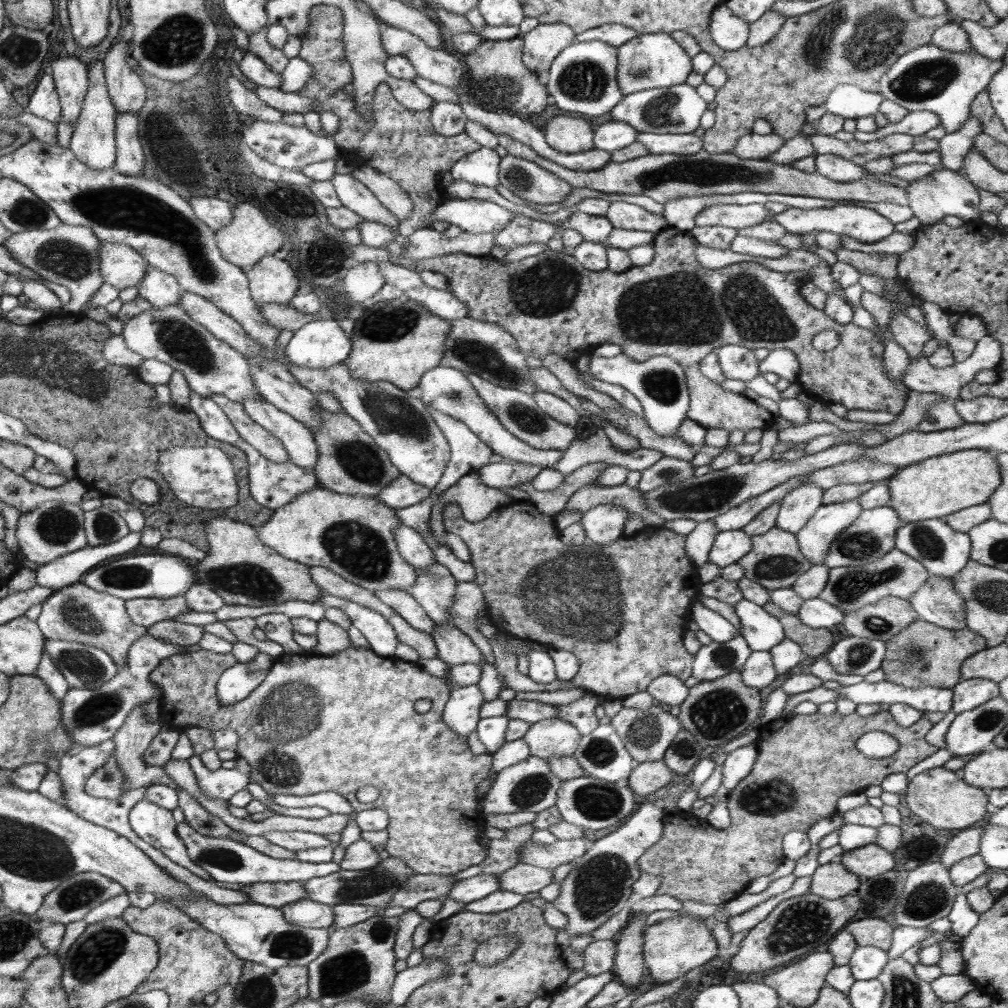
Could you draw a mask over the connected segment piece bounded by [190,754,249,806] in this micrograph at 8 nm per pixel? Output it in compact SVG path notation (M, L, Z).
M196 754L192 756L190 762L203 793L207 797L225 800L227 806L234 794L248 786L249 774L244 774L235 767L232 769L220 767L218 770L208 770Z

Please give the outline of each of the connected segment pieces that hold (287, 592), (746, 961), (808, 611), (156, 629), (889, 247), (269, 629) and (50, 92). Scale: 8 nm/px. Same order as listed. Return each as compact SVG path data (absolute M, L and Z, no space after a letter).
M212 518L205 524L208 553L194 569L196 582L219 594L226 605L268 606L287 600L319 602L321 590L309 576L309 567L288 560L256 538L256 528L231 518Z
M811 893L788 898L770 912L754 929L742 939L739 952L730 960L736 972L762 972L770 968L782 968L796 961L802 961L811 953L824 949L834 935L846 926L846 922L858 912L860 898L847 895L838 899L826 899Z
M821 598L805 599L797 617L810 628L830 628L843 622L845 613Z
M174 619L162 620L147 627L147 632L154 638L186 647L196 646L202 638L204 631L201 626L184 624Z
M896 231L885 239L873 243L863 243L846 235L840 235L840 238L844 248L867 252L868 254L889 254L898 258L903 252L914 246L915 241L913 233L905 234Z
M279 612L266 613L255 618L255 623L266 634L268 640L283 646L286 653L298 656L304 652L303 648L294 642L293 634L295 632L290 618L285 614Z
M50 74L40 78L30 97L28 110L34 116L45 118L48 122L57 124L61 120L62 107L54 83Z

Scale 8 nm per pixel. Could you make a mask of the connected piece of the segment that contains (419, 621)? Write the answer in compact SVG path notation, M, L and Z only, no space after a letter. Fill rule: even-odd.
M377 590L374 594L390 605L410 626L432 635L435 631L435 622L425 613L418 601L404 590Z

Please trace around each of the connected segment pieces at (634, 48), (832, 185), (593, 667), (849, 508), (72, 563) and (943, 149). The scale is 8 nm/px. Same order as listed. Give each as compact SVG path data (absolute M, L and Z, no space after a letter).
M666 32L640 34L617 48L617 81L623 96L653 88L682 84L693 72L693 63L682 46Z
M505 134L498 136L500 146L504 146L508 154L522 158L530 162L534 162L538 166L551 172L553 175L558 176L565 180L573 188L590 188L597 190L600 194L644 194L656 200L656 202L666 205L668 201L680 199L684 197L704 197L711 196L712 194L736 194L737 192L763 192L764 194L788 194L788 196L810 196L810 198L822 198L822 200L840 200L848 201L856 204L863 205L882 205L884 202L898 204L900 206L909 206L907 190L899 186L891 185L883 180L871 179L870 177L859 178L852 182L836 182L830 180L817 172L807 173L802 172L790 165L781 165L777 162L769 161L766 159L744 159L736 156L734 153L718 153L710 154L702 149L700 152L691 155L677 155L677 154L650 154L642 155L638 158L630 159L626 162L612 162L608 161L606 166L601 169L593 171L578 171L560 166L556 162L534 152L526 143L510 138Z
M530 500L514 501L511 504L496 509L480 522L468 522L461 513L460 507L451 502L443 510L443 525L447 532L457 535L470 549L471 565L475 568L475 577L472 582L478 585L483 592L487 608L486 616L493 622L498 630L513 636L513 639L524 639L544 644L554 650L567 650L573 652L580 661L579 671L572 679L575 687L594 692L602 699L620 699L638 691L646 691L650 682L660 674L672 674L674 677L686 682L691 676L691 668L695 655L690 654L683 645L684 633L688 630L690 605L696 600L703 582L697 573L698 568L687 557L685 544L686 536L675 534L673 530L663 527L645 526L635 535L621 537L609 546L598 544L582 544L566 547L560 541L561 532L555 524L555 516L542 514L538 507Z
M858 499L822 505L796 534L798 547L812 565L824 565L834 539L862 512Z
M130 532L120 540L101 546L86 546L55 558L36 571L36 584L53 590L78 583L85 573L112 556L128 554L140 546L140 534Z
M971 114L967 122L956 132L946 133L939 140L940 167L954 172L961 172L964 157L973 148L973 138L982 133L981 122Z

